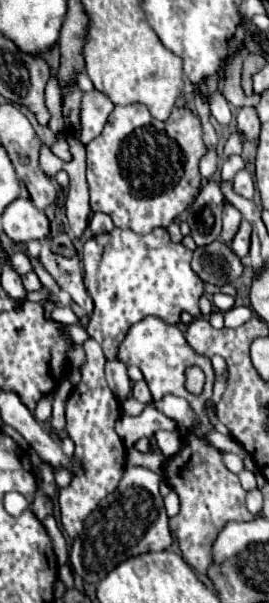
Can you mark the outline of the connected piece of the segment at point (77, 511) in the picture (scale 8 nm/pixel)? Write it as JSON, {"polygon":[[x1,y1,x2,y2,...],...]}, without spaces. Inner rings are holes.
{"polygon":[[87,339,83,343,85,351,85,363,81,365,81,383,73,389,73,393,67,399,65,407,65,431,75,443,75,455,83,465,87,465,87,473,83,477,77,477,71,481,67,489,61,489,59,493,59,507,61,507,61,523,69,537,75,537,79,529,83,529,83,521,95,505,107,497,115,487,119,485,119,479,123,475,123,465,125,465,125,447,123,441,119,441,113,425,119,419,119,403,115,395,111,393,107,381,105,381,105,355,101,351,101,345,95,339]]}

